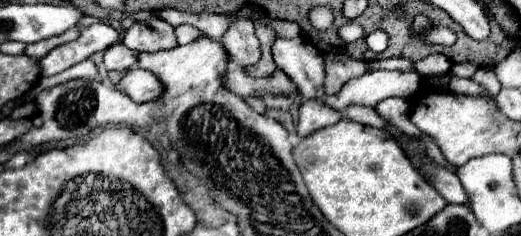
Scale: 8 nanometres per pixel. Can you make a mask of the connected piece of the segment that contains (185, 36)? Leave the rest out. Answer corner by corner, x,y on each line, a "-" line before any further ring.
180,25
175,28
175,34
178,40
178,45
186,45
186,43
190,43
192,39
196,39
198,35
202,35
196,27
192,27
192,25

